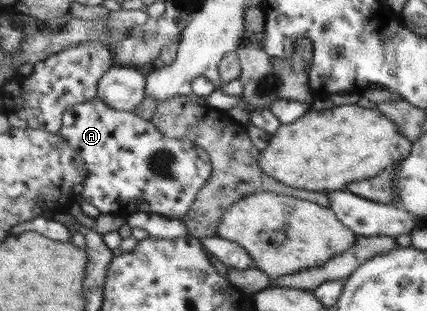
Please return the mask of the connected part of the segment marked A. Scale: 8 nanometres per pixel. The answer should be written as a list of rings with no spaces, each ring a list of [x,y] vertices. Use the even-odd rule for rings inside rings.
[[[98,97],[66,109],[58,133],[68,140],[68,145],[80,155],[87,169],[84,190],[79,200],[91,203],[102,214],[143,211],[182,219],[201,187],[208,181],[213,168],[208,154],[204,149],[193,145],[192,141],[166,137],[156,130],[152,122],[134,114],[134,111],[114,110]]]

